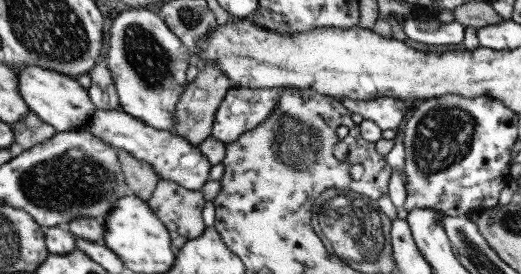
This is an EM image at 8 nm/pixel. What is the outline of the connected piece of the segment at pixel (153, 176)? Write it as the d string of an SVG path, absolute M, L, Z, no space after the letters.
M116 149L116 155L130 193L144 202L147 201L160 177L151 169L149 163L139 161L139 159L135 159L135 157L119 149Z

